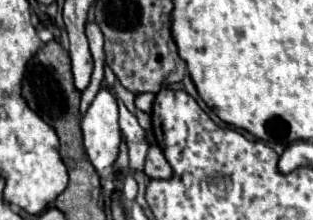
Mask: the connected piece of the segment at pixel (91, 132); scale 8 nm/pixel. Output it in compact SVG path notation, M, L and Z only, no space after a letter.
M101 89L81 119L83 145L89 161L97 171L107 169L119 155L121 129L117 99L111 91Z

